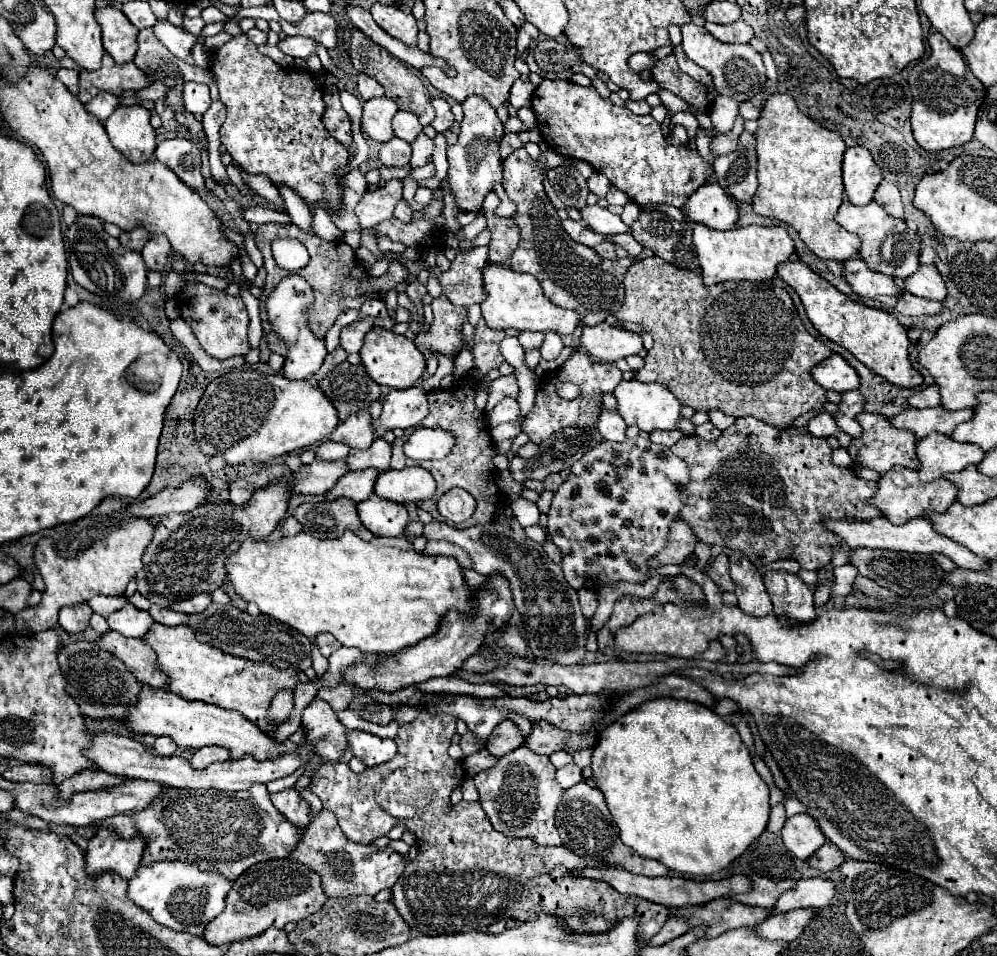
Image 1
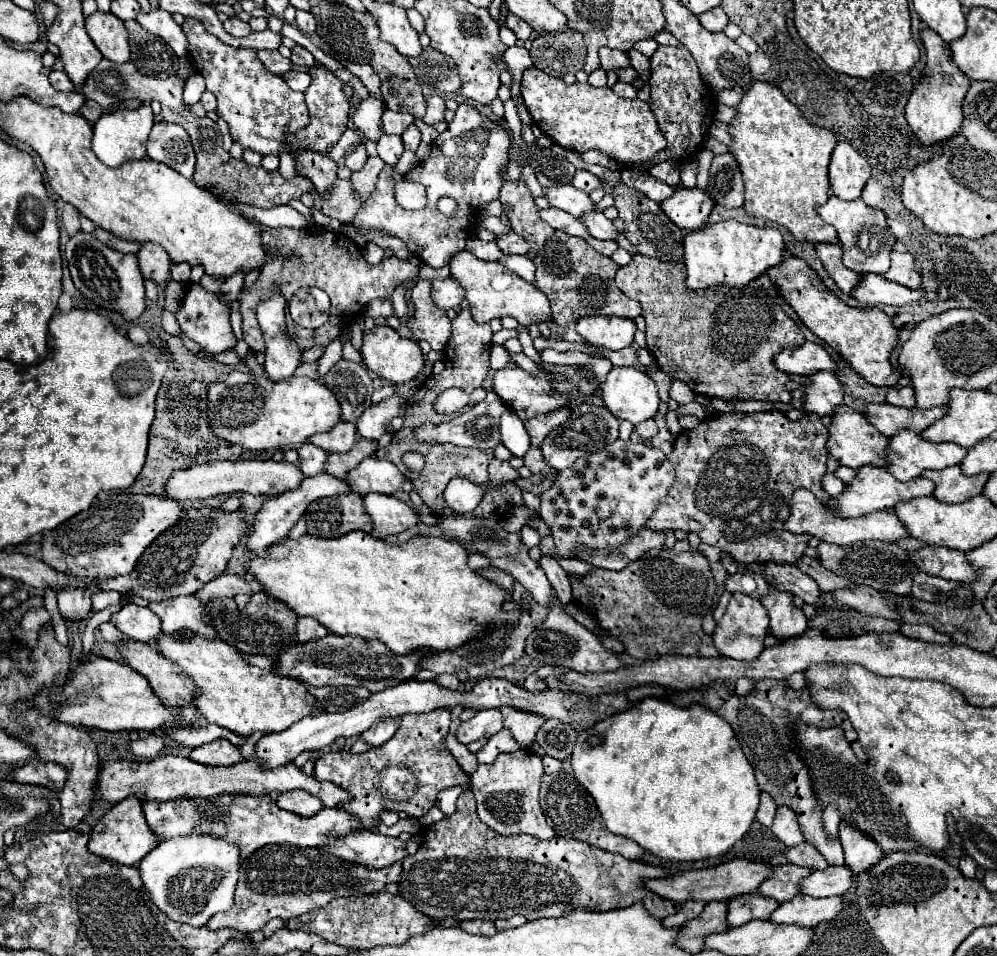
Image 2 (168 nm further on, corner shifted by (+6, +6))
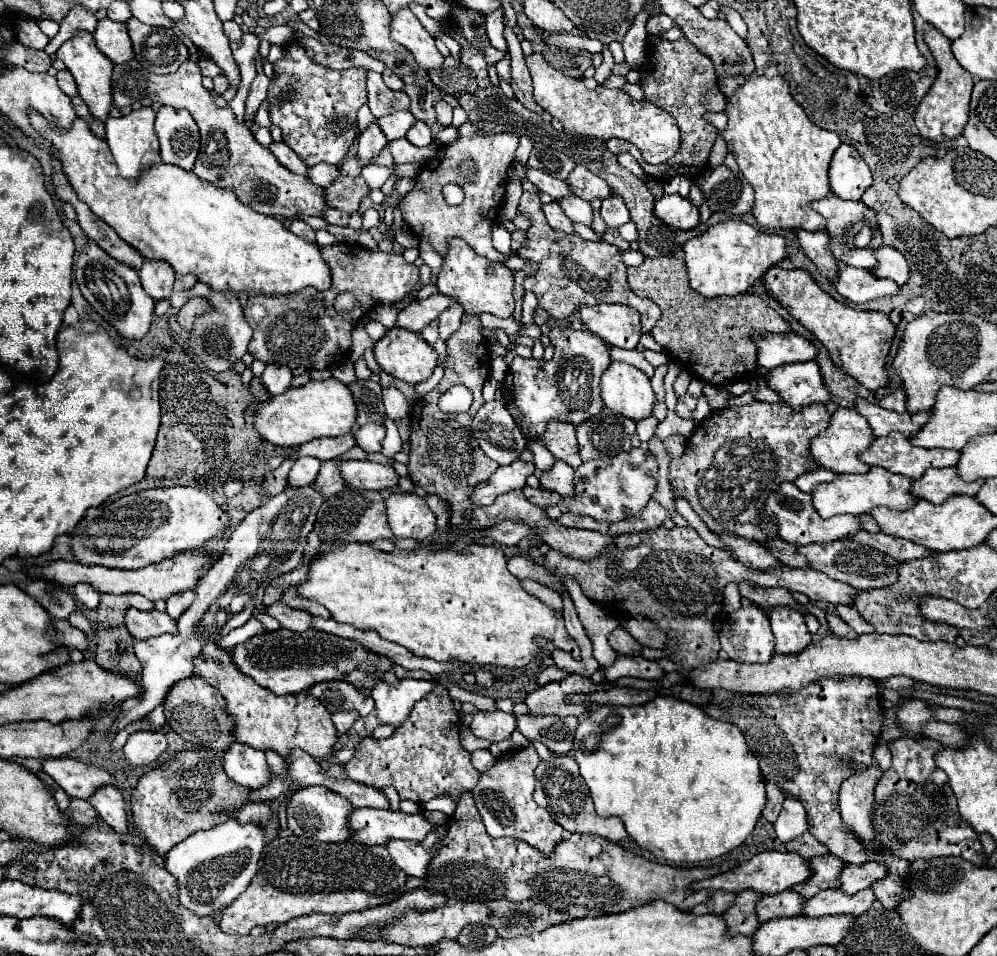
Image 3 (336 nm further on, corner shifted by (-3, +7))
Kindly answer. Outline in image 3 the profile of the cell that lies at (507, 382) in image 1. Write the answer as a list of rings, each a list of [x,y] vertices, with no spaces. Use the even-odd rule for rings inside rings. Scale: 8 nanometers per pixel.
[[[566,322],[550,330],[550,344],[556,348],[550,362],[514,358],[502,386],[508,412],[526,440],[542,440],[550,420],[578,426],[604,408],[600,398],[600,376],[612,362],[608,344],[588,330],[572,330]]]

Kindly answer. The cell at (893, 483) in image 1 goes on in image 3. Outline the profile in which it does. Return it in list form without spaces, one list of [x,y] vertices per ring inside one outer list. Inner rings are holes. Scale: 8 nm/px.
[[[872,466],[866,474],[840,474],[832,482],[816,484],[812,488],[812,502],[822,518],[830,518],[836,514],[862,514],[870,512],[876,506],[886,506],[890,510],[906,510],[908,506],[912,506],[912,502],[916,502],[916,498],[908,492],[910,484],[912,482],[906,476]]]

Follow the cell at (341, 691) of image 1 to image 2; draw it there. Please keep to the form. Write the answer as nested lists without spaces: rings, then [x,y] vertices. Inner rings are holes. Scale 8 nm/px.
[[[161,633],[155,641],[155,649],[177,663],[195,681],[199,689],[195,697],[197,711],[209,723],[235,731],[237,735],[253,735],[255,731],[279,733],[315,709],[317,699],[311,697],[297,679],[281,677],[269,669],[247,663],[235,647],[221,639],[207,639],[199,633],[193,633],[193,637]]]

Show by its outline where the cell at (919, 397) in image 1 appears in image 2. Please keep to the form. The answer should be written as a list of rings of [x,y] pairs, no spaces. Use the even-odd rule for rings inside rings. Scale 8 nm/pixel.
[[[911,385],[901,389],[891,389],[887,393],[887,403],[901,405],[901,407],[915,407],[915,391],[911,389]]]

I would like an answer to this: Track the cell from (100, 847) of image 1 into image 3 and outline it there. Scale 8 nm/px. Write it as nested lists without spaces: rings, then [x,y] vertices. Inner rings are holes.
[[[200,746],[176,752],[172,760],[140,776],[130,804],[134,826],[138,832],[142,832],[150,848],[154,848],[158,854],[166,854],[174,844],[188,838],[196,830],[208,830],[214,824],[226,822],[230,816],[224,812],[236,812],[248,802],[246,788],[230,780],[222,764],[222,752]]]

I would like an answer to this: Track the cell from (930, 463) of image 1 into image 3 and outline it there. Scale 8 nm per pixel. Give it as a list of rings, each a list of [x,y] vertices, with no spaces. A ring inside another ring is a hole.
[[[894,432],[874,438],[874,442],[864,452],[860,452],[860,460],[868,466],[880,466],[888,472],[918,480],[928,468],[956,466],[958,452],[946,448],[916,448],[908,442],[908,438]]]

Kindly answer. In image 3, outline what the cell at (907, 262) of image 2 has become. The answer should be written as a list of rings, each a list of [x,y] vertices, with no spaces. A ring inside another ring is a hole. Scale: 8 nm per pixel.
[[[880,246],[880,248],[876,248],[874,256],[878,260],[878,264],[872,268],[874,276],[890,278],[898,286],[908,280],[908,264],[906,264],[904,256],[900,256],[900,252],[896,252],[896,248]]]

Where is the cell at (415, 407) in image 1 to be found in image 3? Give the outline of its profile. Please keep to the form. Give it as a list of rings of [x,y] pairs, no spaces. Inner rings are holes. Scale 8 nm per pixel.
[[[366,424],[366,426],[360,426],[354,432],[354,440],[356,440],[356,446],[360,446],[366,454],[374,454],[374,452],[382,450],[384,434],[386,434],[384,426],[380,426],[380,424]]]

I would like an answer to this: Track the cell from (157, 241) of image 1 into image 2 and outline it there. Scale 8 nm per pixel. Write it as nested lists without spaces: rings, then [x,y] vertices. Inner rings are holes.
[[[143,243],[137,257],[139,257],[139,269],[141,269],[143,277],[153,279],[155,283],[163,283],[169,279],[171,259],[161,245]]]

